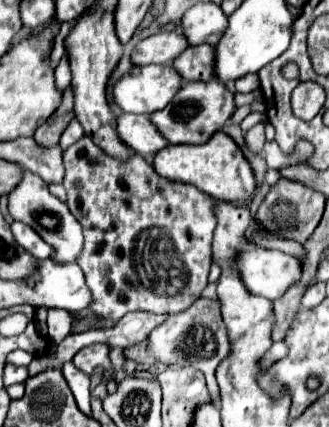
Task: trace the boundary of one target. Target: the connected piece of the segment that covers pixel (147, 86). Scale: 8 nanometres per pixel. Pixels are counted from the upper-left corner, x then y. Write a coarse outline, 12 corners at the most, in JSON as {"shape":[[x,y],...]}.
{"shape":[[169,64],[141,66],[113,88],[123,112],[153,114],[179,92]]}

